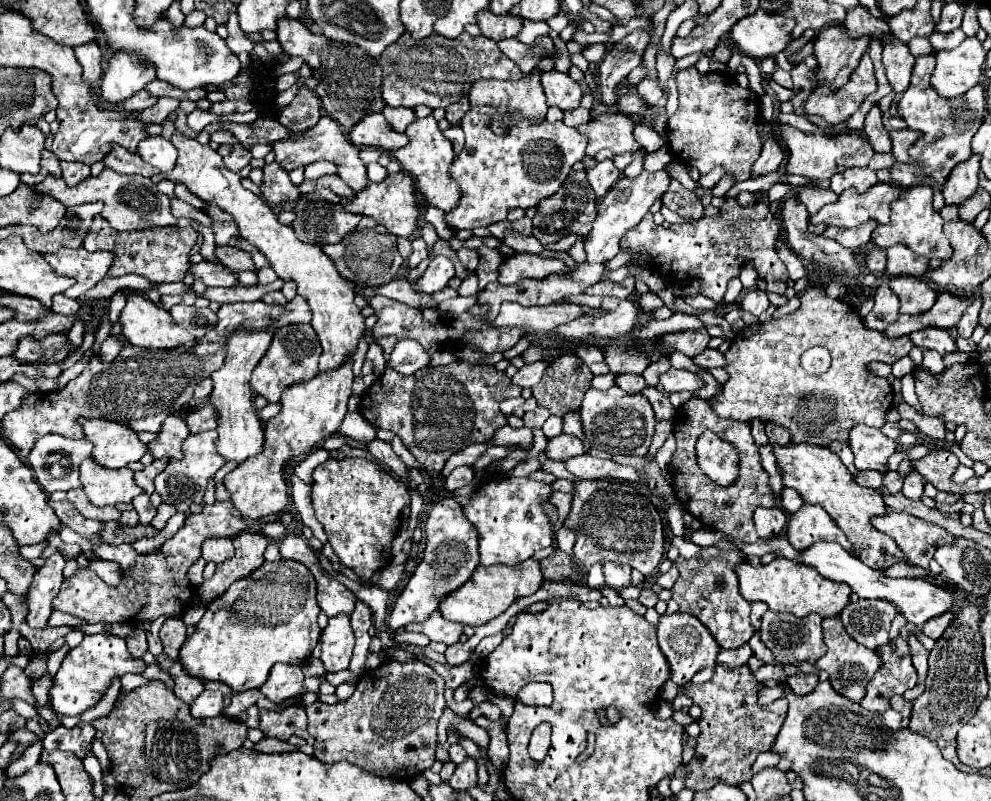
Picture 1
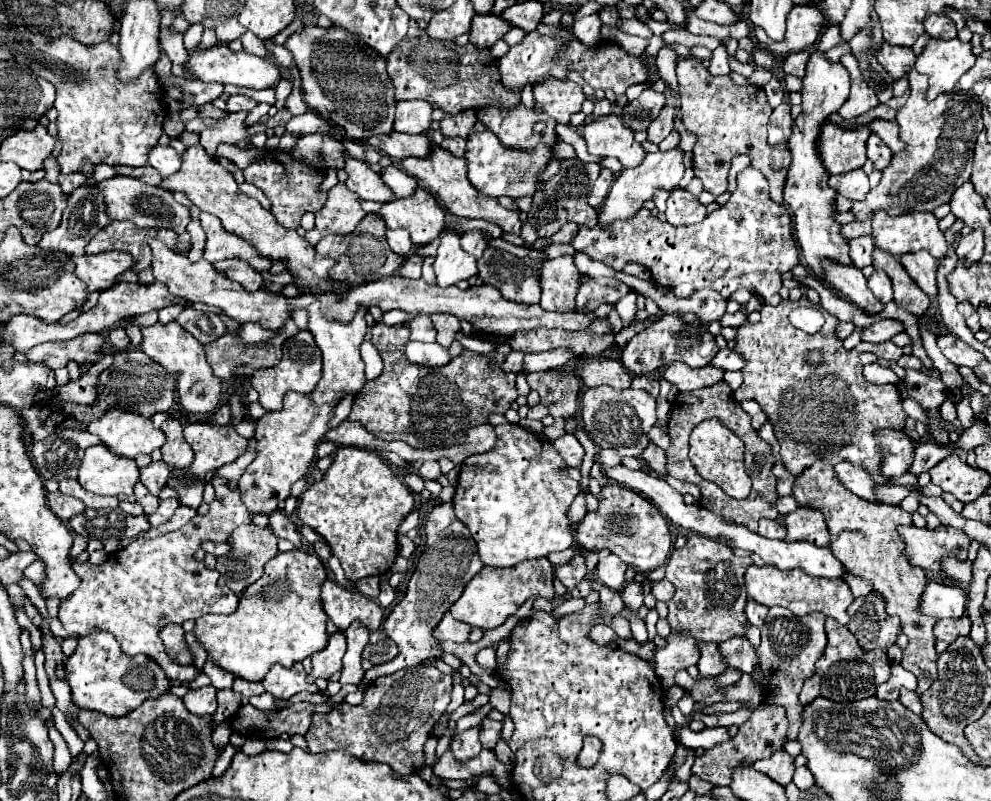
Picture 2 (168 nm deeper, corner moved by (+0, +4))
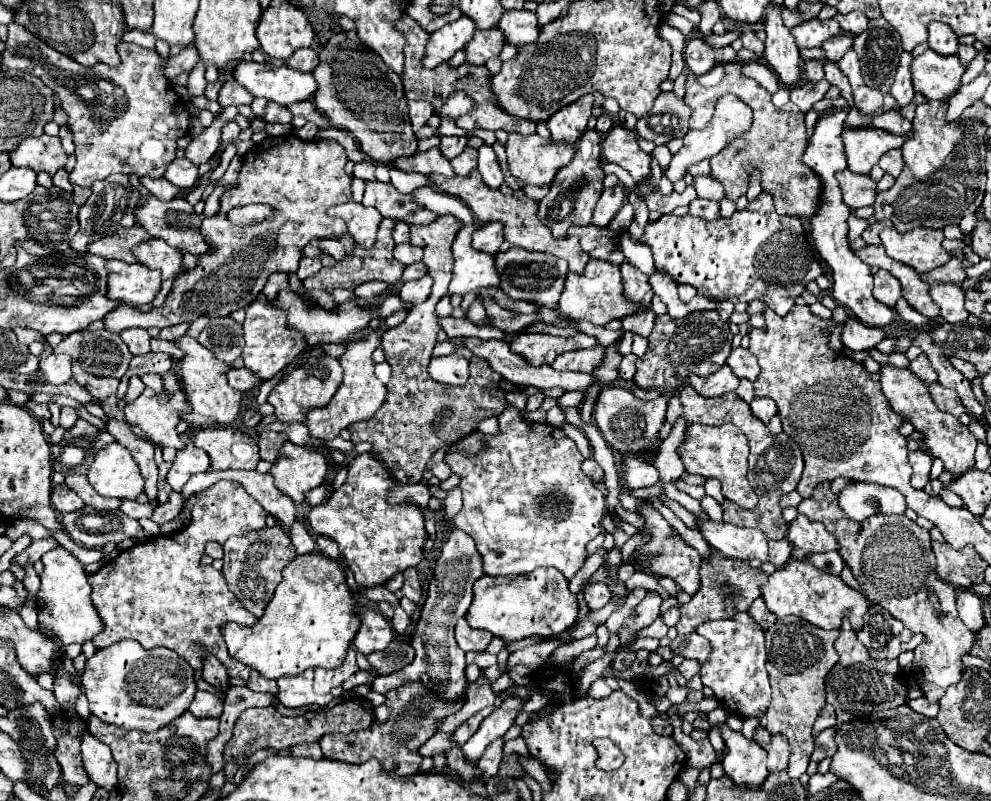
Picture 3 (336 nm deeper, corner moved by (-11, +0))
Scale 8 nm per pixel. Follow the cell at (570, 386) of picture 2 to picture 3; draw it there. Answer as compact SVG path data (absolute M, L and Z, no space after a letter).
M560 406L550 408L550 410L546 412L546 422L552 424L552 426L562 426L562 424L566 422L566 414L564 414L564 410L562 410Z

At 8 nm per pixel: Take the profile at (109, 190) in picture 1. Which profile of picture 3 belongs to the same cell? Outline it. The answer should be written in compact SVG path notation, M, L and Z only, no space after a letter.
M148 194L146 200L142 204L136 206L134 210L134 216L136 216L136 222L146 228L146 232L154 238L164 238L170 246L176 246L180 252L192 252L192 254L202 254L208 250L208 244L204 242L202 234L200 234L200 218L198 214L194 212L192 204L184 198L184 196L178 196L178 198L172 198L168 202L164 200L158 200L156 196Z

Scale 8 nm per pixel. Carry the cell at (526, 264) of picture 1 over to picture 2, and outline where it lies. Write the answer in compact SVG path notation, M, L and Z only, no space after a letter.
M559 256L543 262L541 308L549 312L577 312L575 296L583 282L573 256Z

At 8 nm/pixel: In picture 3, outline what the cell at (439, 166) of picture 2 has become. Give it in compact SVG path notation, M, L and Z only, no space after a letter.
M472 170L470 176L454 176L454 178L444 178L440 174L428 174L428 178L438 186L438 190L452 194L456 198L462 198L462 202L466 202L466 206L472 210L472 214L482 220L482 222L502 222L504 224L504 236L512 246L520 246L524 250L530 252L548 252L554 254L556 258L564 258L568 262L570 272L582 272L586 262L590 260L590 256L580 250L580 244L576 242L576 238L568 236L562 240L554 240L554 236L550 234L548 226L544 226L538 218L536 218L536 202L528 202L528 200L518 200L514 196L504 196L500 190L488 190L488 186L482 182L482 176L478 170Z

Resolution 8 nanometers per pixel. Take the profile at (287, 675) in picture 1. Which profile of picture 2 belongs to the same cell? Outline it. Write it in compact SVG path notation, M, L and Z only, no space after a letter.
M297 662L293 668L283 668L283 666L273 666L269 674L263 680L265 692L273 694L275 698L289 700L291 696L307 690L307 692L319 692L315 684L307 684L307 674L301 662Z

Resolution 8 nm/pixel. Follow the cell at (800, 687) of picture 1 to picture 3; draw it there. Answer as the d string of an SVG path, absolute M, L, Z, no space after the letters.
M826 704L826 706L822 708L822 712L818 714L816 722L814 722L814 736L818 736L824 728L832 728L832 726L836 726L836 714L834 714L832 706Z

